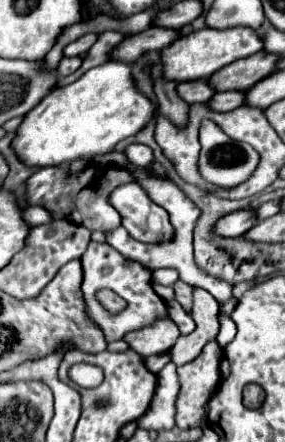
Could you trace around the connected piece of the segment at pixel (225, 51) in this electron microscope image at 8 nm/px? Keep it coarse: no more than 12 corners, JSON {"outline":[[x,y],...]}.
{"outline":[[203,28],[161,50],[163,74],[209,78],[263,50],[253,28]]}

